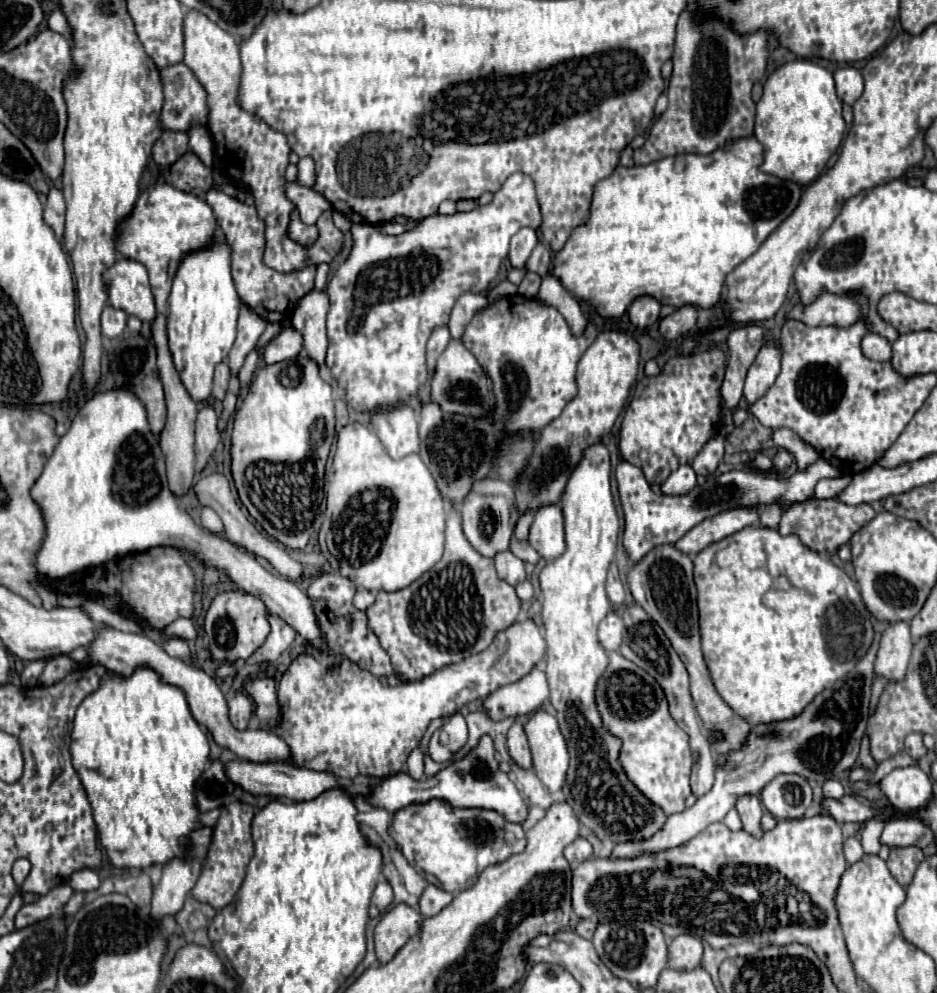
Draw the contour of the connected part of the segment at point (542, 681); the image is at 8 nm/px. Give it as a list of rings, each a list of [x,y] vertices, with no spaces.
[[[534,668],[522,680],[498,688],[484,698],[484,710],[492,720],[504,720],[504,716],[526,716],[540,708],[548,698],[548,682],[542,668]]]

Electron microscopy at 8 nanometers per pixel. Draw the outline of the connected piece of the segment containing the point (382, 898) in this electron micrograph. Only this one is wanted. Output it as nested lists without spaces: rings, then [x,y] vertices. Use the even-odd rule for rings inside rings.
[[[382,880],[376,884],[376,890],[372,894],[372,900],[370,900],[370,918],[376,918],[380,916],[392,902],[392,886]]]

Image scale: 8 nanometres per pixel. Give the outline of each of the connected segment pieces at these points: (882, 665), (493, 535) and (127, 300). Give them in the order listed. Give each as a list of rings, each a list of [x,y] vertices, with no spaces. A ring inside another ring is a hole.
[[[892,622],[880,640],[874,672],[888,680],[902,680],[912,652],[912,634],[908,622]]]
[[[486,478],[478,482],[462,504],[464,536],[468,538],[472,548],[476,548],[476,552],[480,552],[482,556],[494,558],[498,552],[508,550],[516,522],[518,522],[518,512],[514,504],[514,488],[504,480]]]
[[[130,258],[116,260],[116,264],[106,270],[104,278],[108,282],[108,300],[114,308],[148,322],[156,318],[148,272],[140,262]]]

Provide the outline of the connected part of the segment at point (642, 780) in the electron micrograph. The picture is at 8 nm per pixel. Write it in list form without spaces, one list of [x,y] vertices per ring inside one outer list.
[[[610,652],[608,670],[596,686],[596,704],[604,726],[624,742],[620,762],[634,786],[668,816],[682,812],[690,796],[692,748],[688,744],[688,734],[672,720],[660,684],[620,652]]]

